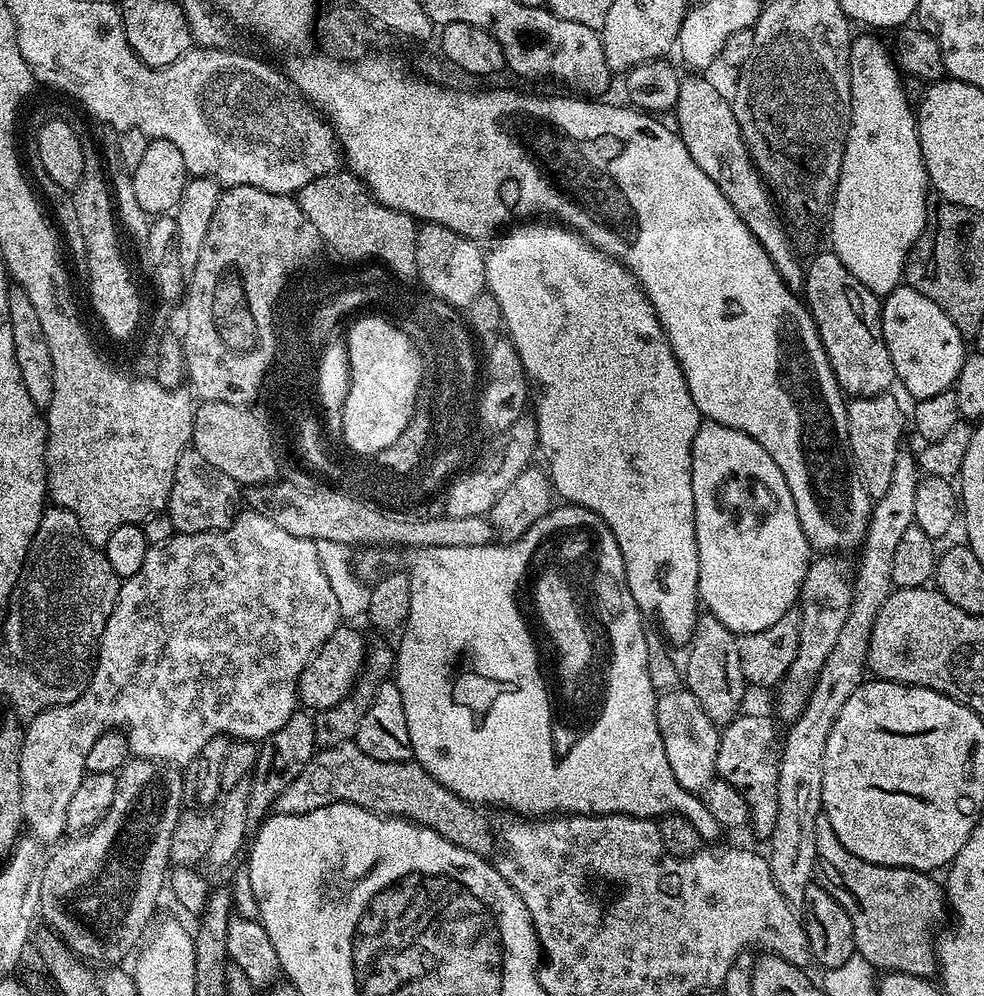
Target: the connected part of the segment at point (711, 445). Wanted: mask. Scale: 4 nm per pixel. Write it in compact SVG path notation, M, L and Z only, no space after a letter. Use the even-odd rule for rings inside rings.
M704 422L692 443L692 489L700 567L699 599L703 607L713 612L722 626L737 634L774 626L799 601L800 583L806 578L810 563L810 545L778 462L745 432Z

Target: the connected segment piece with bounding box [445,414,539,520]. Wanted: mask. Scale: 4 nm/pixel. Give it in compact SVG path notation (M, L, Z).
M530 414L519 416L506 430L497 433L486 447L466 471L451 479L445 489L447 512L451 519L471 520L476 516L485 515L497 500L498 494L506 490L522 470L531 465L531 458L539 447L535 417Z

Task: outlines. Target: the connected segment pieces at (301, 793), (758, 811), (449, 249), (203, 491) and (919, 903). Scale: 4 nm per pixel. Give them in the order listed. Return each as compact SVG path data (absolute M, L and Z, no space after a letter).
M354 742L333 748L320 748L310 758L310 762L306 762L302 774L298 774L298 778L294 778L294 782L285 786L282 794L277 798L274 808L279 815L285 816L286 814L306 814L310 810L318 810L322 806L342 803L362 806L368 812L375 812L378 816L411 820L414 824L421 824L424 828L442 834L442 838L454 842L454 846L462 846L462 850L470 850L485 858L493 855L494 830L493 827L491 830L488 826L487 820L480 813L483 811L477 805L470 804L458 794L446 790L446 786L442 786L435 780L421 764L416 763L415 759L402 762L382 762L370 758L370 754L363 752Z
M737 715L735 720L723 725L716 759L716 775L719 779L730 782L730 786L743 791L748 807L750 832L760 842L764 842L771 836L774 822L778 822L778 770L782 736L779 731L776 733L777 721L771 715L744 715Z
M425 223L425 230L420 235L419 266L428 287L435 288L439 299L445 301L455 310L466 310L474 298L481 296L486 290L486 252L477 241L469 236L458 234L441 224Z
M185 450L174 470L166 514L172 519L173 529L180 534L220 532L230 527L238 515L236 491L238 485L234 478L230 478L230 474L222 474L222 470L210 466L210 462L206 462L206 458L202 458L202 454L195 450Z
M822 814L816 817L814 830L814 846L816 847L816 866L819 879L825 890L836 899L850 914L850 922L854 926L854 942L859 956L866 958L873 968L885 973L905 972L911 976L932 978L937 975L936 949L934 932L932 936L932 916L940 916L946 912L946 892L932 881L927 872L919 872L913 868L891 868L881 864L871 864L846 850L842 842L838 842L838 834L830 826L830 822Z

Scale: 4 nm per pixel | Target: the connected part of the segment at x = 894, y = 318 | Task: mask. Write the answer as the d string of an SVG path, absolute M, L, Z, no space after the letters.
M901 286L883 297L880 306L882 334L886 342L886 350L890 350L890 358L894 362L897 381L916 400L925 400L934 394L949 391L958 378L958 370L962 370L962 362L966 355L965 337L946 318L944 311L930 298L918 294L918 290Z

